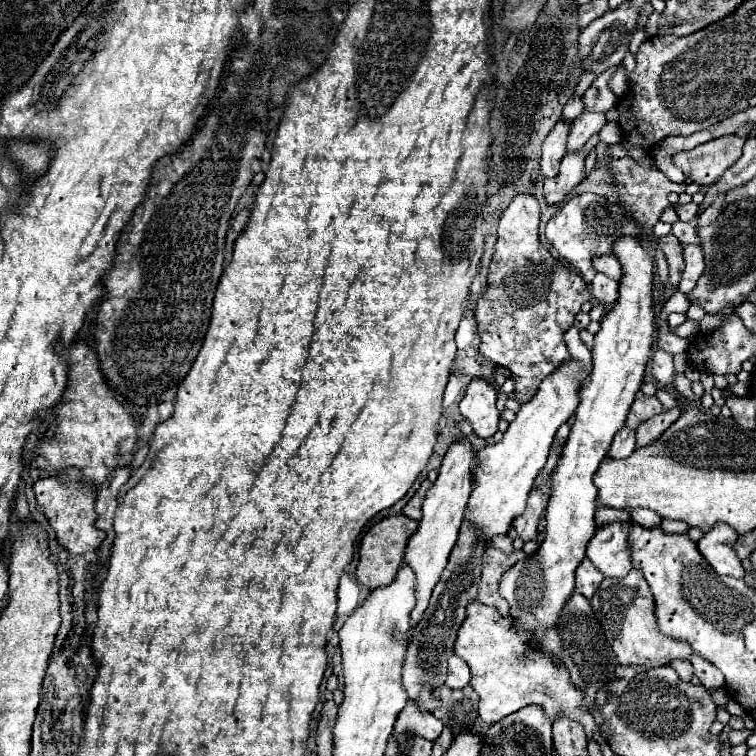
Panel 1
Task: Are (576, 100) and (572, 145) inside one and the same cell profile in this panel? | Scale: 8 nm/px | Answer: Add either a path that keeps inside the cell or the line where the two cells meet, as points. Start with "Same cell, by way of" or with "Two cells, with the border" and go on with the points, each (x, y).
Two cells, with the border (572, 122), (575, 119), (577, 119), (577, 117), (579, 117), (579, 115), (581, 115), (581, 113), (583, 113), (583, 111), (586, 108)

